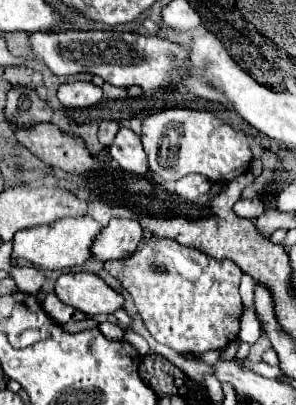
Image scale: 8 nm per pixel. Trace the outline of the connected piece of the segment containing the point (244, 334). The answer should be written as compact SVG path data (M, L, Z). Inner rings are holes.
M244 310L244 314L242 314L238 338L246 344L254 344L260 338L260 324L258 324L258 318L252 310Z

